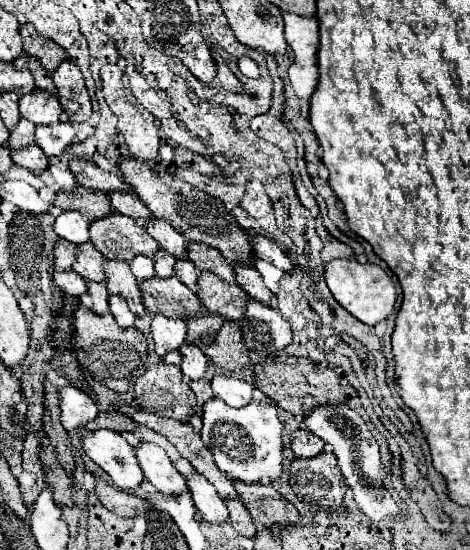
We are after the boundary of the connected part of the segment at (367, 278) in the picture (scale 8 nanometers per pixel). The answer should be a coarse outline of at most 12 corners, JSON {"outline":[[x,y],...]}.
{"outline":[[332,259],[324,279],[358,321],[376,325],[396,303],[382,267]]}

